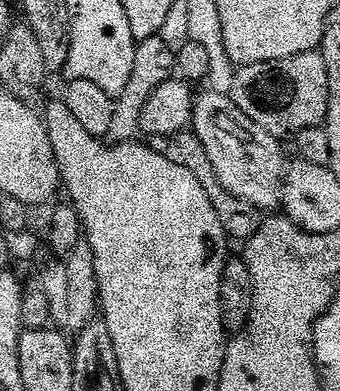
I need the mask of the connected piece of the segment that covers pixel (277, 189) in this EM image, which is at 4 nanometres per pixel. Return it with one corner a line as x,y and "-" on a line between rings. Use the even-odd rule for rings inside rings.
204,94
195,99
192,108
191,129
200,142
203,157
208,158
220,186
237,198
237,203
257,212
276,212
284,201
286,161
281,139
275,138
266,128
258,128
232,102
231,97

